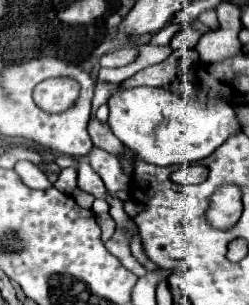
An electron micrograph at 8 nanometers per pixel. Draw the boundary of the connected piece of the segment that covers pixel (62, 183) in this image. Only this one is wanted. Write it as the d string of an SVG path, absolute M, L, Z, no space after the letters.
M68 167L68 169L62 169L54 187L62 193L70 193L74 187L76 187L76 167Z

